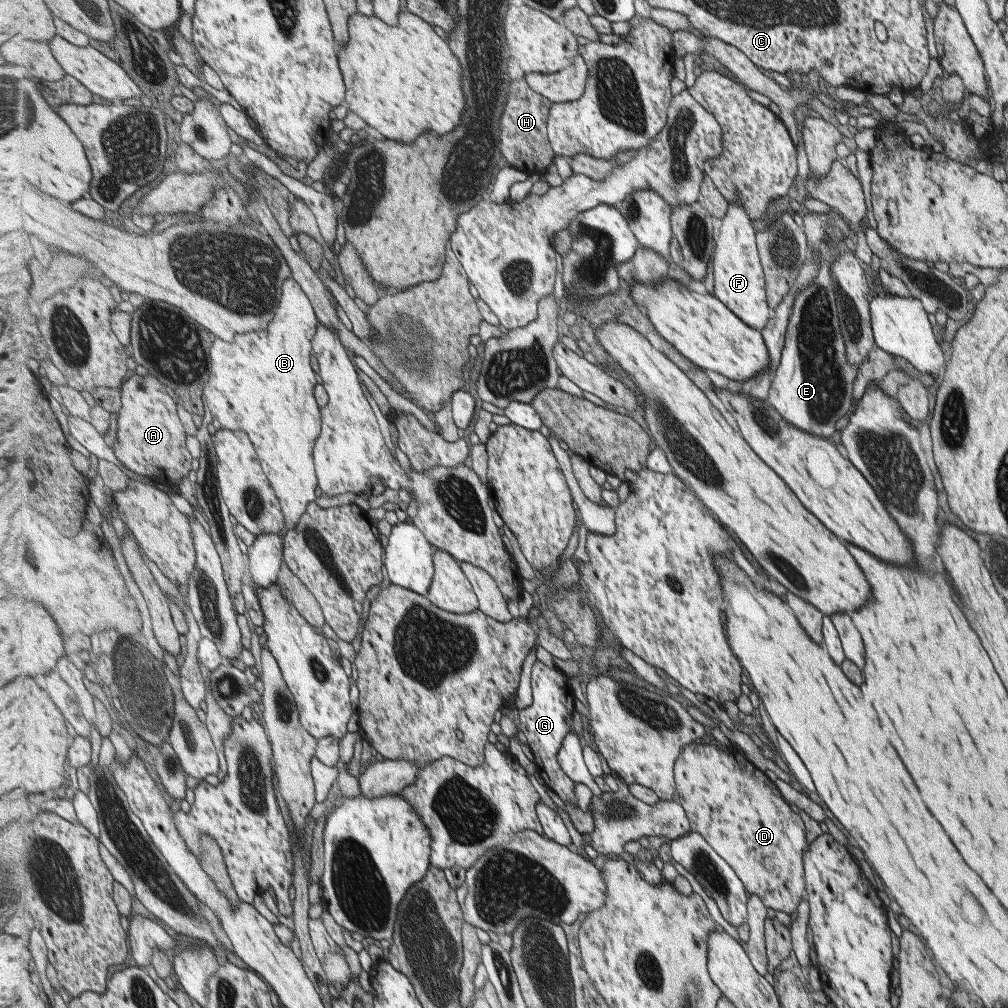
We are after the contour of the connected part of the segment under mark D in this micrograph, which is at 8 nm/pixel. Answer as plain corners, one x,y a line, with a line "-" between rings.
707,743
688,744
676,763
677,802
687,813
691,821
691,831
701,838
729,865
737,878
742,882
744,890
757,896
761,904
774,911
792,915
799,901
806,899
802,856
807,850
805,828
801,818
791,812
791,808
783,802
781,794
771,788
767,778
757,770
749,768
737,748
720,750

